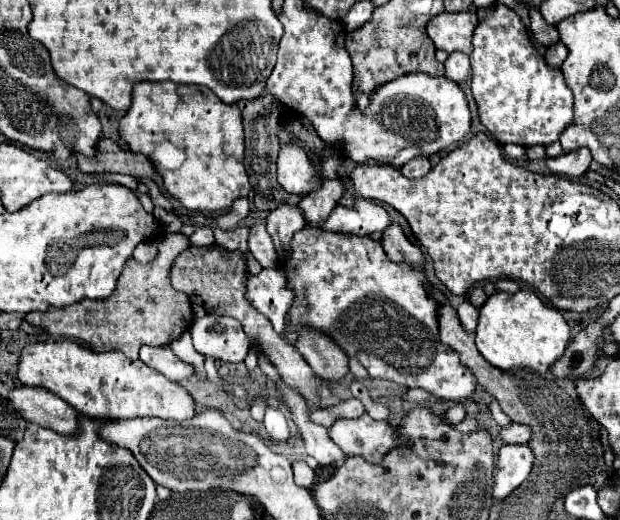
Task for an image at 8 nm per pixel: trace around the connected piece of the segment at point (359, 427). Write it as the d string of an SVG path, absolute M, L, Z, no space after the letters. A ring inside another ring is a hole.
M369 414L355 420L337 420L329 428L329 436L347 456L359 454L369 458L369 462L377 462L385 450L397 446L397 442L405 442L405 438L401 438L393 426L387 422L377 422Z

